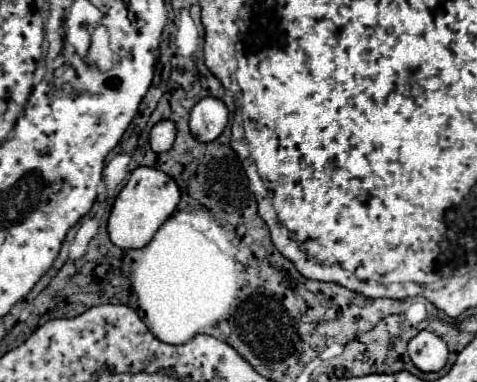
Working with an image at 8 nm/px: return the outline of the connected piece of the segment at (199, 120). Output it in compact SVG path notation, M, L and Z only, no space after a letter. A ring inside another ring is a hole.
M203 98L191 110L189 130L199 142L213 142L227 126L227 106L217 98Z

